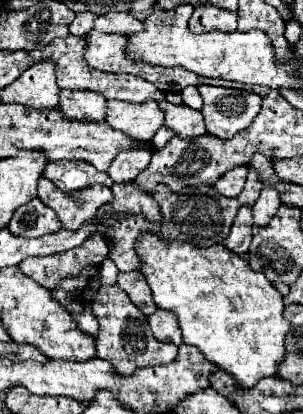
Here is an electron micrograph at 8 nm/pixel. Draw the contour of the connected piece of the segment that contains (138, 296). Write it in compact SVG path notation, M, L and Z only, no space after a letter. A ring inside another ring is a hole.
M140 271L120 273L116 285L118 285L122 291L126 291L126 295L132 299L132 303L134 303L146 317L152 315L152 313L158 309L158 307L154 305L154 301L152 301L148 283L144 281L144 277L142 277Z

